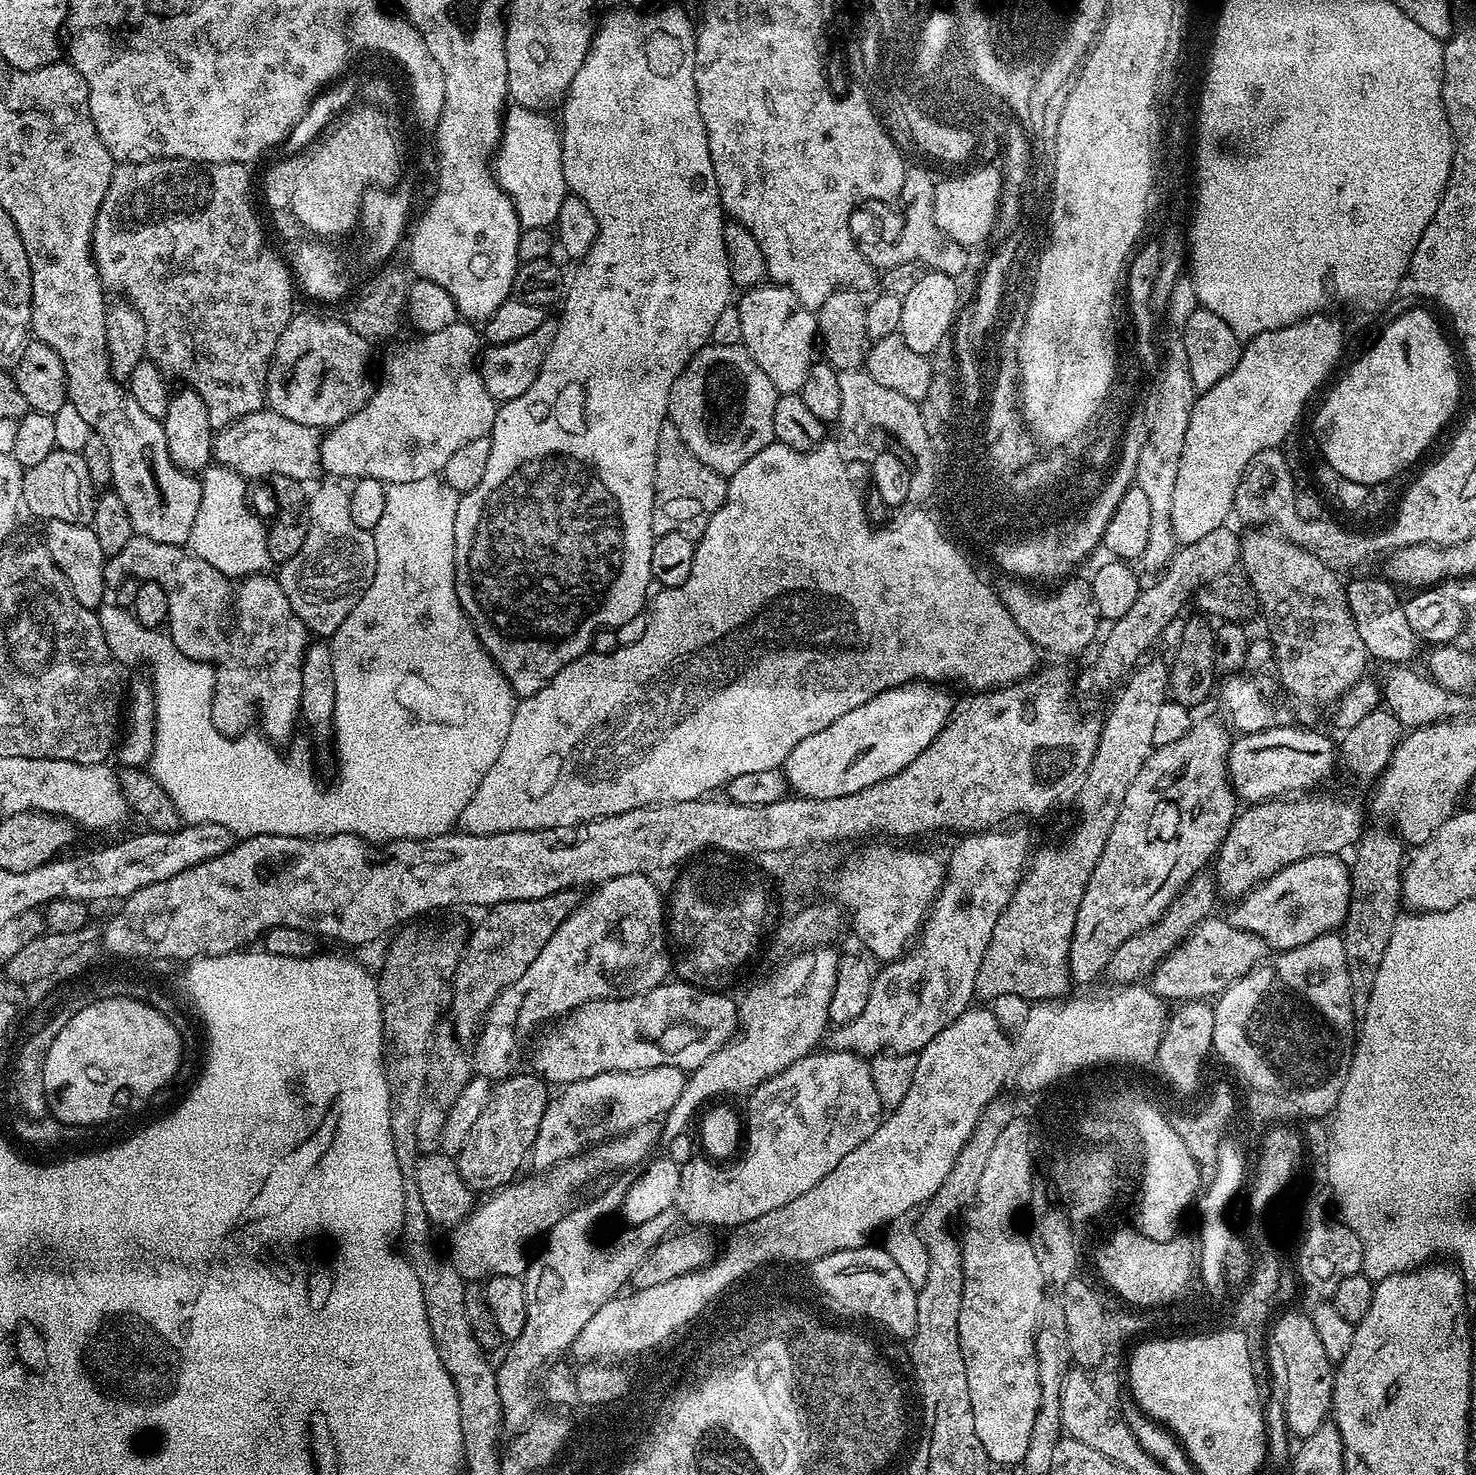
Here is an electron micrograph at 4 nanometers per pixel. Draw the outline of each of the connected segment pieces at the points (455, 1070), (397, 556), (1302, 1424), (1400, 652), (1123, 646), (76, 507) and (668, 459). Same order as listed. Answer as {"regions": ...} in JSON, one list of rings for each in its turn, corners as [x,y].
{"regions":[[[[576,890],[567,892],[555,892],[546,898],[534,898],[533,900],[519,900],[518,902],[502,902],[491,905],[483,913],[480,925],[471,929],[464,946],[464,955],[460,957],[460,964],[450,981],[450,999],[446,1004],[446,1011],[441,1015],[440,1022],[436,1026],[430,1045],[431,1055],[428,1057],[428,1073],[422,1086],[422,1102],[418,1106],[418,1126],[416,1127],[416,1151],[420,1154],[440,1151],[440,1139],[442,1138],[442,1126],[446,1126],[446,1114],[450,1114],[450,1106],[454,1106],[454,1098],[462,1094],[462,1086],[466,1086],[474,1072],[474,1045],[484,1022],[484,1015],[490,1010],[490,1006],[498,998],[506,986],[518,982],[522,974],[538,958],[542,946],[550,942],[550,938],[566,922],[566,918],[582,903],[581,893]]],[[[440,476],[418,478],[416,482],[402,482],[388,488],[386,494],[386,510],[382,519],[372,532],[376,547],[376,569],[370,586],[362,594],[362,598],[350,610],[350,614],[338,626],[338,630],[330,638],[332,657],[334,658],[334,718],[332,731],[336,740],[336,756],[340,759],[340,769],[336,772],[336,784],[323,788],[316,772],[312,769],[312,756],[296,744],[289,750],[288,756],[279,752],[277,745],[267,736],[256,730],[249,730],[235,738],[222,736],[212,721],[212,695],[216,685],[216,670],[210,664],[203,664],[197,660],[186,658],[178,646],[174,646],[171,636],[160,628],[147,628],[139,624],[131,611],[122,608],[113,602],[100,605],[98,615],[102,634],[106,638],[106,646],[110,646],[112,659],[124,664],[140,664],[145,660],[152,671],[150,683],[152,693],[156,695],[156,721],[153,730],[152,759],[150,774],[170,794],[170,802],[178,806],[178,814],[185,825],[189,824],[217,824],[226,826],[237,837],[249,836],[307,836],[319,838],[321,836],[337,836],[350,834],[369,842],[387,842],[390,840],[425,840],[431,836],[444,836],[457,827],[462,810],[466,802],[474,798],[474,790],[478,790],[478,782],[486,778],[486,770],[498,762],[498,754],[502,754],[502,746],[506,742],[506,734],[510,734],[510,722],[514,722],[514,710],[518,703],[512,691],[510,682],[504,671],[492,659],[482,642],[476,636],[476,629],[472,627],[464,607],[458,602],[456,593],[456,567],[454,566],[454,514],[458,510],[461,493],[455,492]]],[[[1287,1312],[1277,1315],[1271,1325],[1272,1356],[1280,1363],[1280,1376],[1284,1379],[1284,1420],[1296,1438],[1305,1440],[1316,1433],[1318,1426],[1329,1423],[1334,1361],[1326,1358],[1326,1350],[1314,1330],[1311,1315]]],[[[1358,578],[1348,582],[1345,585],[1347,602],[1369,657],[1375,661],[1385,660],[1388,666],[1400,666],[1411,661],[1408,659],[1420,647],[1420,640],[1407,621],[1403,599],[1397,594],[1399,591],[1387,579],[1378,578]]],[[[1229,525],[1212,530],[1197,542],[1179,547],[1172,557],[1168,570],[1153,586],[1143,587],[1130,611],[1111,623],[1111,628],[1096,656],[1096,661],[1085,670],[1080,678],[1081,686],[1090,692],[1115,689],[1141,663],[1144,653],[1156,638],[1175,620],[1187,600],[1197,589],[1214,578],[1227,575],[1237,567],[1240,556],[1239,535]]],[[[56,448],[38,466],[30,466],[22,482],[22,504],[32,516],[41,516],[44,522],[50,520],[72,520],[89,511],[94,504],[94,486],[86,470],[86,462],[79,452]]],[[[666,422],[658,430],[656,473],[654,474],[654,510],[652,511],[653,537],[681,532],[693,538],[706,530],[710,518],[722,506],[728,493],[728,480],[700,461],[682,442],[678,426]]]]}

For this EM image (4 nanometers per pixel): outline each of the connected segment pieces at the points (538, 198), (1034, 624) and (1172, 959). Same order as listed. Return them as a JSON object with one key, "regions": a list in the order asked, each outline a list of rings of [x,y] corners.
{"regions":[[[[513,103],[507,109],[500,147],[494,153],[496,183],[506,195],[512,197],[521,229],[551,229],[566,195],[560,145],[562,132],[544,116],[547,115],[543,111]]],[[[1073,575],[1057,583],[1053,592],[1035,592],[1024,582],[1010,582],[999,589],[999,596],[1006,608],[1018,622],[1018,626],[1032,639],[1037,649],[1057,652],[1060,656],[1076,656],[1083,648],[1092,644],[1096,636],[1096,627],[1102,624],[1098,606],[1094,602],[1094,590],[1091,579]]],[[[1209,918],[1202,921],[1163,961],[1156,965],[1150,975],[1150,987],[1154,995],[1161,996],[1166,1002],[1178,999],[1182,1002],[1200,1002],[1205,998],[1216,998],[1238,978],[1250,974],[1259,964],[1265,963],[1269,956],[1268,943],[1262,938],[1240,931],[1227,919]]]]}

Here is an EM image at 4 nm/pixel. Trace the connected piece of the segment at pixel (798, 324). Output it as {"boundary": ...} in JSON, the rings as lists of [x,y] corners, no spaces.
{"boundary":[[[765,282],[747,289],[738,300],[740,321],[742,322],[742,344],[748,353],[762,366],[766,378],[774,382],[777,393],[799,393],[806,374],[814,363],[812,343],[818,340],[816,312],[802,306],[802,302],[788,288],[780,284]]]}

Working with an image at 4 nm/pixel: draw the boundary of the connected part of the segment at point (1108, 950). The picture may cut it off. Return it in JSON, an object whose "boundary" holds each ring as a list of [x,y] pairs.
{"boundary":[[[1197,719],[1184,737],[1169,745],[1153,747],[1150,758],[1146,758],[1134,782],[1130,782],[1126,802],[1122,802],[1122,810],[1118,810],[1118,822],[1114,822],[1114,830],[1110,830],[1110,838],[1106,838],[1102,858],[1098,858],[1082,906],[1078,906],[1068,955],[1068,970],[1077,985],[1101,979],[1114,952],[1127,939],[1158,923],[1172,900],[1213,863],[1220,851],[1238,815],[1238,797],[1228,778],[1228,754],[1232,751],[1234,736],[1221,724],[1216,720]]]}

